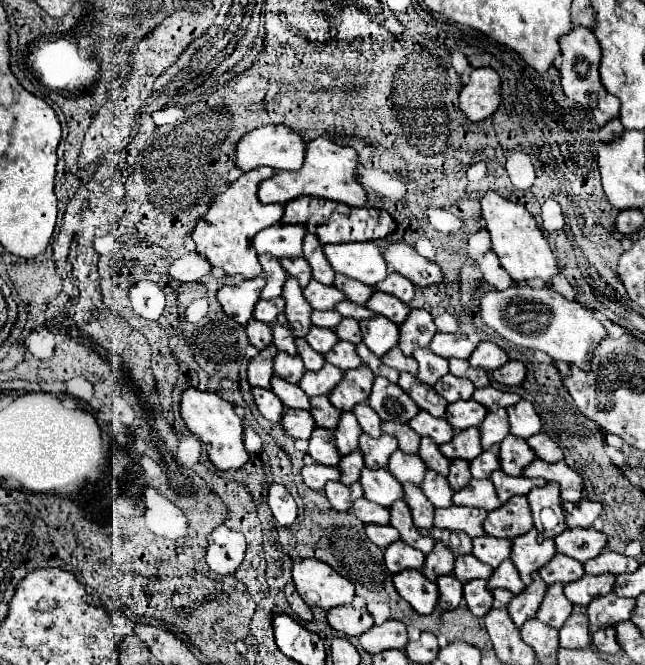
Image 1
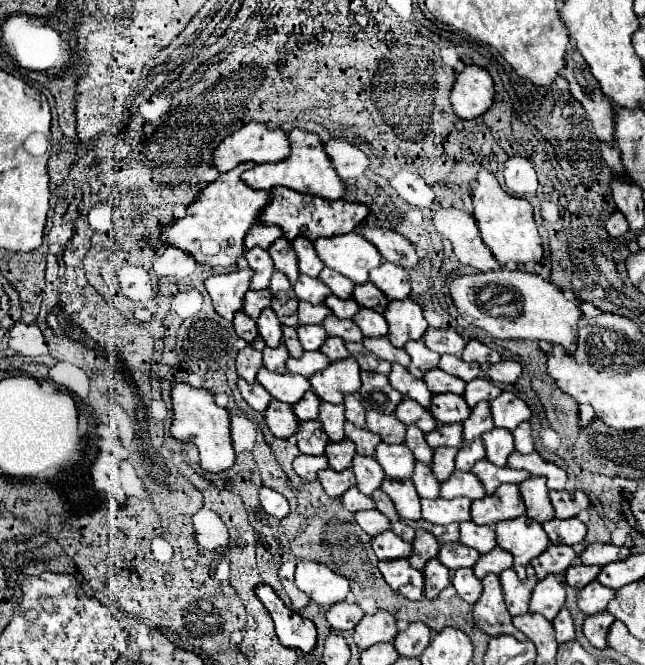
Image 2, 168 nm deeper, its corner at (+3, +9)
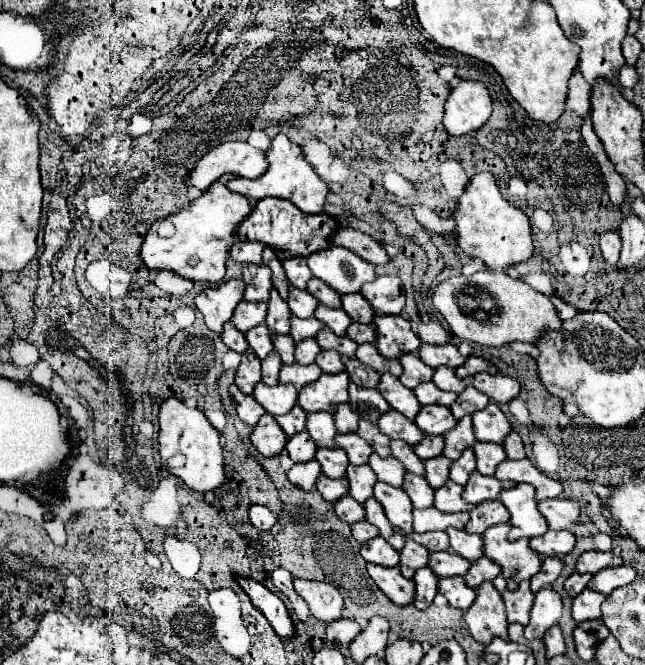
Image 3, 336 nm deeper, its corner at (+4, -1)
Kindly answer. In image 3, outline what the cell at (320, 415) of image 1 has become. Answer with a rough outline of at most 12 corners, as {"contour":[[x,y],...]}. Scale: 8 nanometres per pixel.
{"contour":[[294,406],[276,416],[278,426],[290,438],[304,430],[306,412]]}

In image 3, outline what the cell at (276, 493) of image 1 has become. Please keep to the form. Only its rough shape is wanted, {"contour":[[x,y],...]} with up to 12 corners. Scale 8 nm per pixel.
{"contour":[[250,506],[248,518],[258,530],[270,530],[276,516],[266,506]]}

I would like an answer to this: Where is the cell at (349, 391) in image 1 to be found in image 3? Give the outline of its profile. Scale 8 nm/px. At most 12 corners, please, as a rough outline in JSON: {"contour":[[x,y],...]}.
{"contour":[[322,374],[298,392],[304,412],[348,402],[348,374]]}

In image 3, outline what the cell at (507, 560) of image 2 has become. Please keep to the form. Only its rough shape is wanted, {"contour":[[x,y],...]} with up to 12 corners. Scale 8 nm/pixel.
{"contour":[[488,558],[472,562],[464,574],[470,588],[500,576],[500,568]]}

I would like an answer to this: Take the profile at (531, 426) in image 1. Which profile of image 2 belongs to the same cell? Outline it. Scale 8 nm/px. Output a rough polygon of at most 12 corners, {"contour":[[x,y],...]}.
{"contour":[[513,392],[491,400],[497,428],[515,430],[531,408]]}

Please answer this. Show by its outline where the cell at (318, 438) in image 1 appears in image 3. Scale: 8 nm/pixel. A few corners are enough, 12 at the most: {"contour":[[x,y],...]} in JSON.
{"contour":[[306,432],[288,440],[292,462],[308,462],[314,458],[316,444]]}

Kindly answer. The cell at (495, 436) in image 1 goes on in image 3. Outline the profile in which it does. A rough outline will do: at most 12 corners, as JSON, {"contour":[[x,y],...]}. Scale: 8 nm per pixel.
{"contour":[[462,418],[444,434],[444,456],[460,458],[464,448],[476,444],[472,418]]}

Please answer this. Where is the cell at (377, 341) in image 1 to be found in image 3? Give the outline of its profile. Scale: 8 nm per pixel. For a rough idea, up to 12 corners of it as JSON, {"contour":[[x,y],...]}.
{"contour":[[352,322],[346,336],[358,344],[376,342],[372,324]]}

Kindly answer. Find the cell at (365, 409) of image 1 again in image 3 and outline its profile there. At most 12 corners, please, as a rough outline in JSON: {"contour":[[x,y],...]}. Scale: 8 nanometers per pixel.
{"contour":[[340,404],[334,424],[340,434],[358,430],[358,414]]}

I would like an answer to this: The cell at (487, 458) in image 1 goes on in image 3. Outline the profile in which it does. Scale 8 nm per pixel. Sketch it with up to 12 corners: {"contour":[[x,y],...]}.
{"contour":[[472,448],[450,464],[450,480],[464,486],[476,470]]}

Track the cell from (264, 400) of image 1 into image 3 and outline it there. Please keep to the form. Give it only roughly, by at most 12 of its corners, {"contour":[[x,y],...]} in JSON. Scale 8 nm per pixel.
{"contour":[[230,386],[232,404],[238,418],[256,426],[266,410],[254,402],[254,396],[242,394]]}

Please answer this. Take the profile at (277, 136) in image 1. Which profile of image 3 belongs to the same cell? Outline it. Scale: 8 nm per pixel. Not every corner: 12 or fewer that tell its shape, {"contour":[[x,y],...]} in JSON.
{"contour":[[248,142],[208,150],[182,182],[206,192],[222,174],[264,174],[262,150]]}

